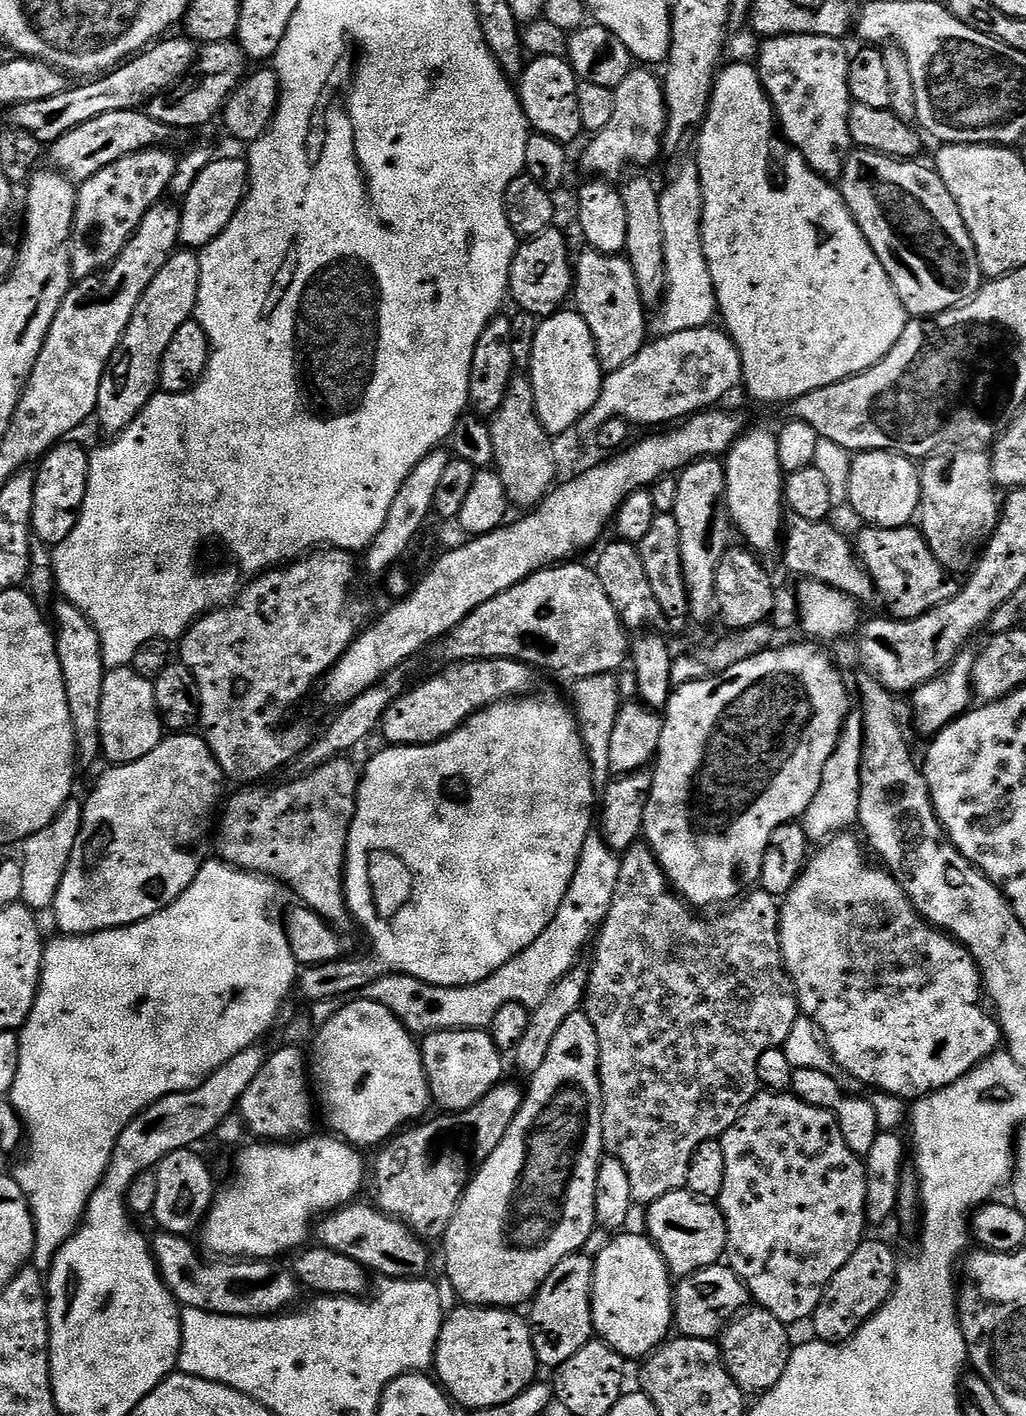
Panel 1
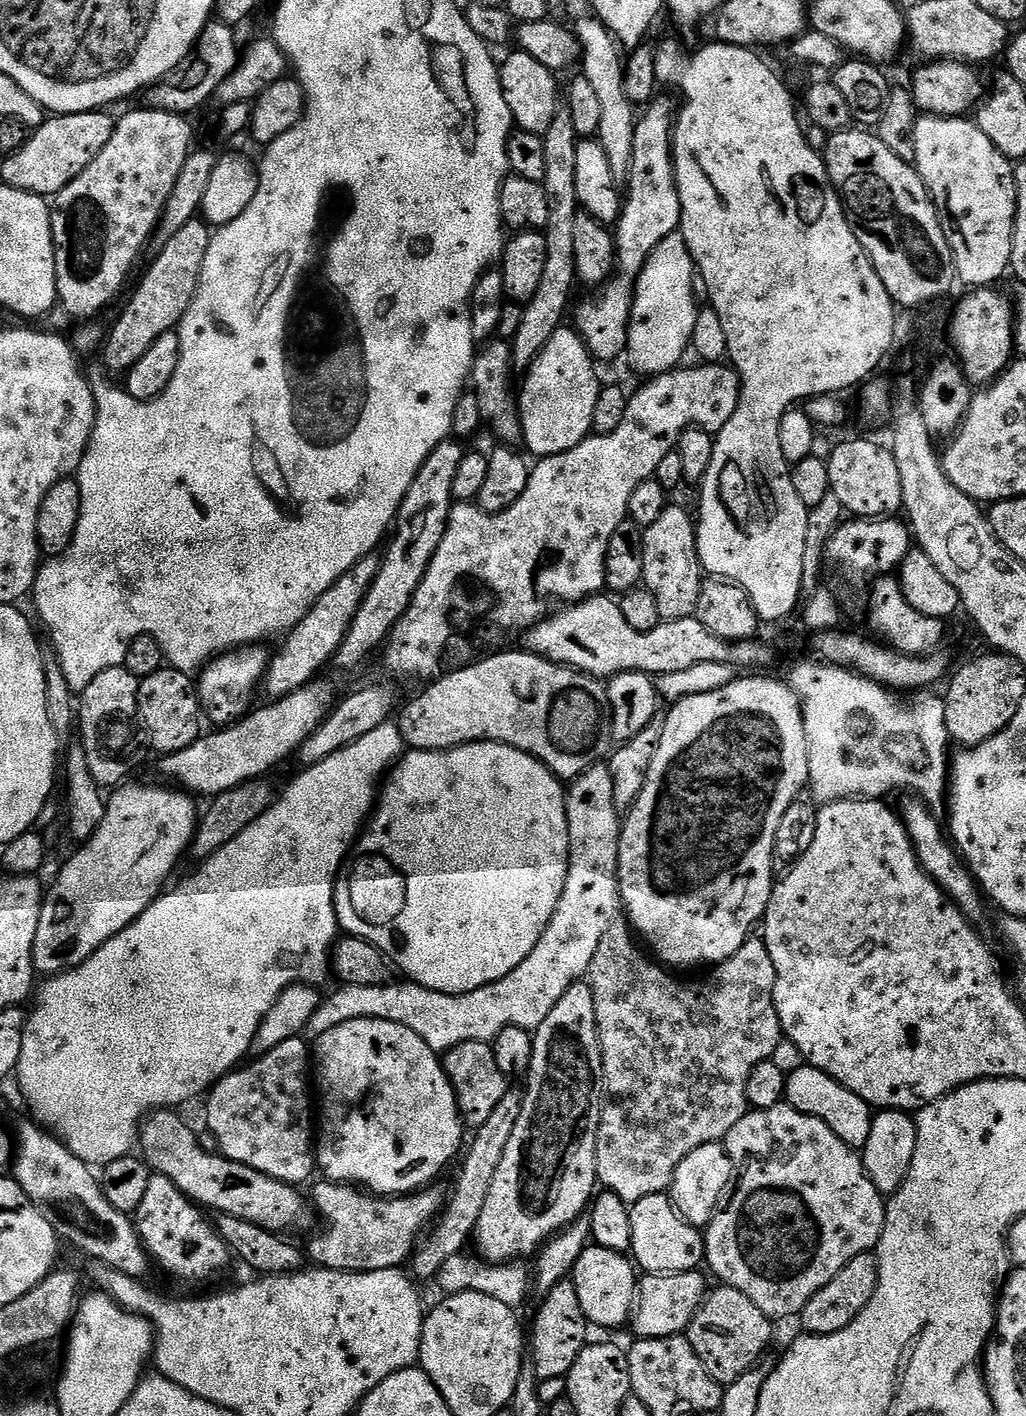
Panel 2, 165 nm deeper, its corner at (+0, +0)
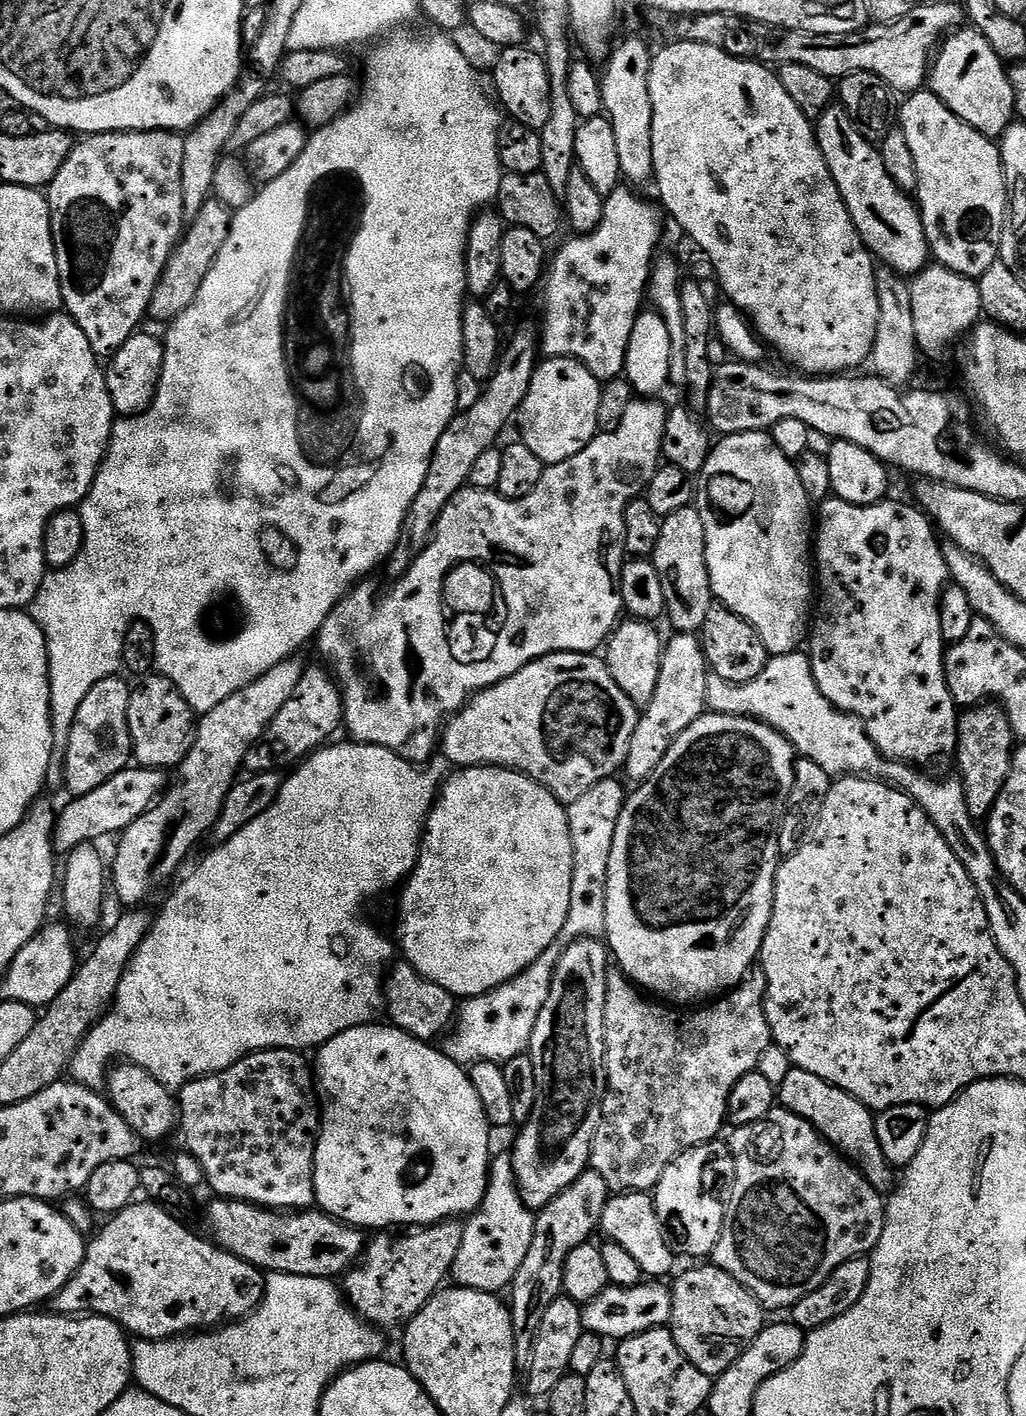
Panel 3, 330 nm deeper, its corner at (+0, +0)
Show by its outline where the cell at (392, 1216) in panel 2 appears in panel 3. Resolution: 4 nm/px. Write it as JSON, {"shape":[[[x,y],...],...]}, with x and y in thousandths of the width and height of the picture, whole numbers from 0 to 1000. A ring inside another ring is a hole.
{"shape":[[[207,846],[203,850],[203,867],[206,875],[219,884],[236,888],[258,899],[274,898],[291,901],[314,901],[331,903],[355,886],[357,873],[352,868],[334,864],[311,855],[270,855],[255,853],[252,850],[242,850],[238,847]]]}

